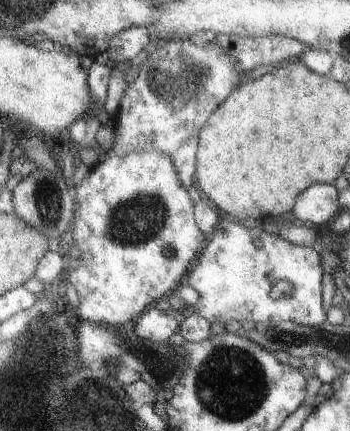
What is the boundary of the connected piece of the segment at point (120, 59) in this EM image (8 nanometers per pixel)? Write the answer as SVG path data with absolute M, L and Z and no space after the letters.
M132 26L112 38L107 52L113 65L124 65L134 56L138 56L148 44L150 44L148 26Z

